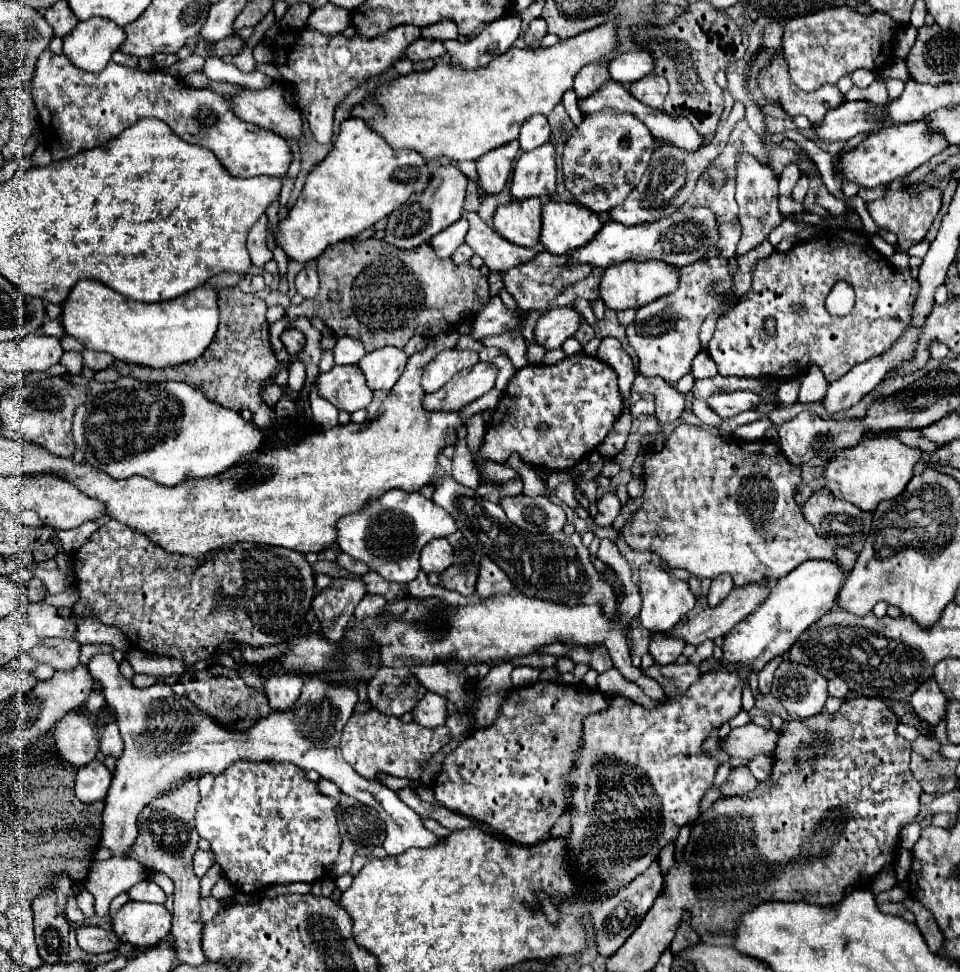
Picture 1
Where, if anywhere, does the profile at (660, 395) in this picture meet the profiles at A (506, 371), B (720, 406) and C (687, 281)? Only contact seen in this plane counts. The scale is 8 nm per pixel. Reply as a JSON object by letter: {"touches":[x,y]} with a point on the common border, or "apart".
{"A":"apart","B":"apart","C":{"touches":[655,377]}}

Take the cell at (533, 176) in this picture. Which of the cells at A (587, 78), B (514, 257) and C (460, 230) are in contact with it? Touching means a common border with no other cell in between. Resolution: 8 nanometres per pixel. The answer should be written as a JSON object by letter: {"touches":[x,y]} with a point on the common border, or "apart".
{"A":"apart","B":"apart","C":"apart"}

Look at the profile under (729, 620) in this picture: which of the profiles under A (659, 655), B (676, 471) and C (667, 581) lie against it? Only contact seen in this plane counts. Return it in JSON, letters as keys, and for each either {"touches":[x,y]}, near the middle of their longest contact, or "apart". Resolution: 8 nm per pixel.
{"A":{"touches":[676,637]},"B":{"touches":[754,583]},"C":{"touches":[675,624]}}

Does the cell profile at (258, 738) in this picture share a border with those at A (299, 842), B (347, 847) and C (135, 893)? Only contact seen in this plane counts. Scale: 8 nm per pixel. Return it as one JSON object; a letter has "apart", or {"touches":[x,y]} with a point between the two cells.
{"A":{"touches":[261,760]},"B":{"touches":[367,806]},"C":{"touches":[138,882]}}

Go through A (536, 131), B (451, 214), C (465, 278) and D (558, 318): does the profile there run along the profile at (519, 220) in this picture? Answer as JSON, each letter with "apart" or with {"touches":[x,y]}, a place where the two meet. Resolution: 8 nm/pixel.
{"A":"apart","B":"apart","C":"apart","D":"apart"}

